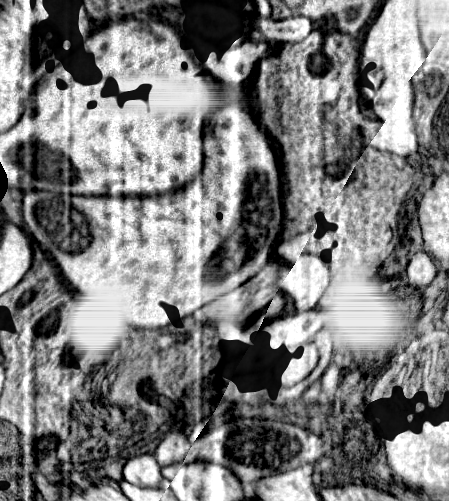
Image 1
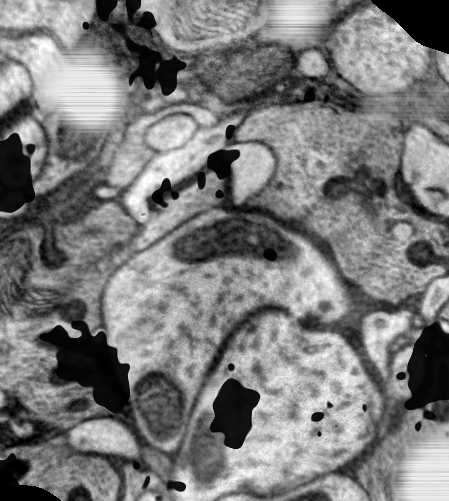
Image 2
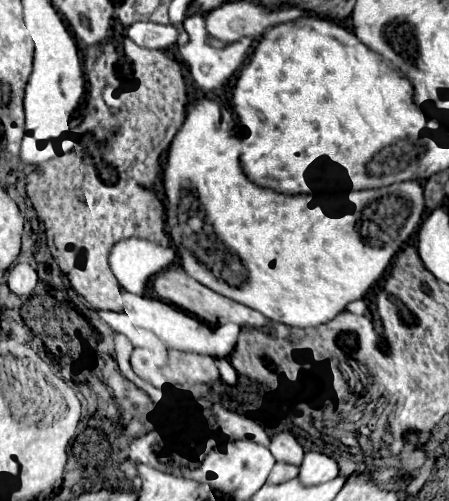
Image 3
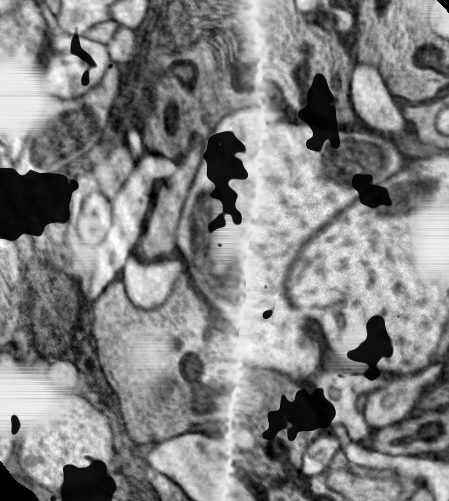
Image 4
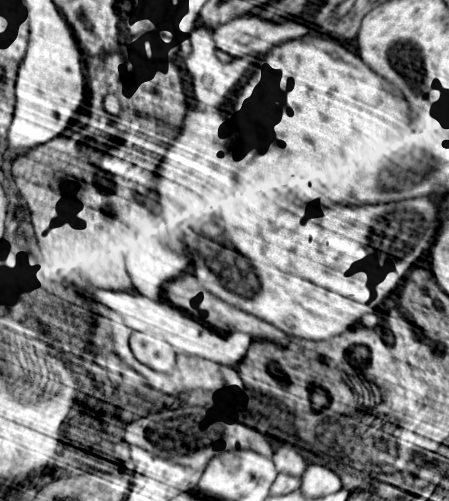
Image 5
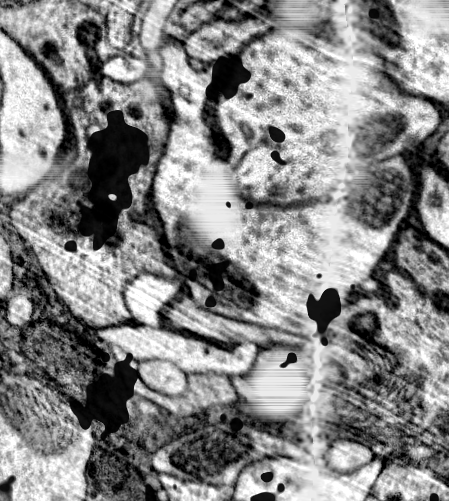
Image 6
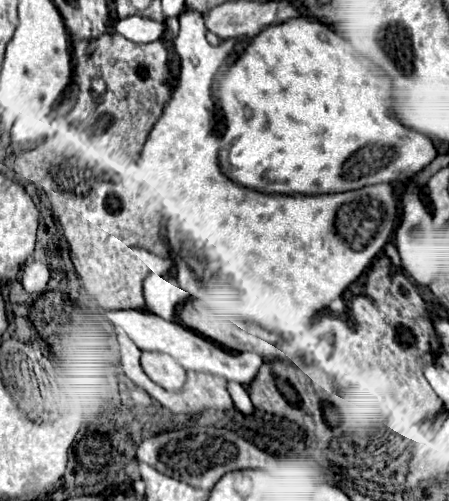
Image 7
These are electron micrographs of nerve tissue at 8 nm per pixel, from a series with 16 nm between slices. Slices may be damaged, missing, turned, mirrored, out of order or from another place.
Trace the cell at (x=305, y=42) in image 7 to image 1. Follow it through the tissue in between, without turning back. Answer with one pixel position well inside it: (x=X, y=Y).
(x=123, y=116)

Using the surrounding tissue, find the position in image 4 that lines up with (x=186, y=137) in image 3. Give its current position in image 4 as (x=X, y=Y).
(x=272, y=357)

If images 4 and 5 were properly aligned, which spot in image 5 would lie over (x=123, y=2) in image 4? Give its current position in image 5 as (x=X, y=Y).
(x=320, y=492)

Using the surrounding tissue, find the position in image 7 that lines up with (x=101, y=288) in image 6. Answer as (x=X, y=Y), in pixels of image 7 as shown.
(x=121, y=271)

